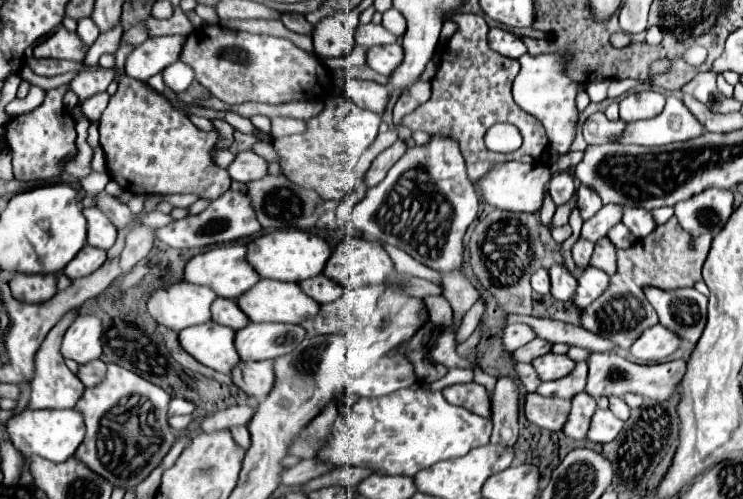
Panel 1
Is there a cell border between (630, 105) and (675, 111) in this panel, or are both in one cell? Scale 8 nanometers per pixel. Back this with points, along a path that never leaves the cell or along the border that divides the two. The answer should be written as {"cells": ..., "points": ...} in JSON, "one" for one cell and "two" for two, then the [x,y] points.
{"cells":"two","points":[[627,124],[644,119],[653,119],[654,117],[660,115],[660,113],[662,113],[662,111],[664,110],[667,101],[667,95]]}

